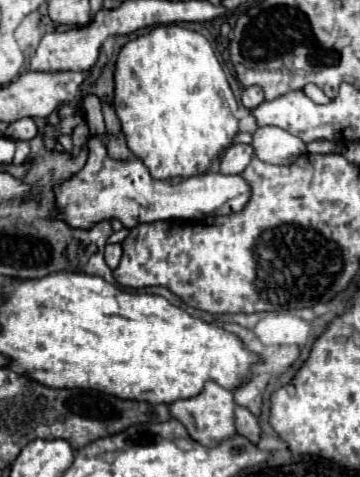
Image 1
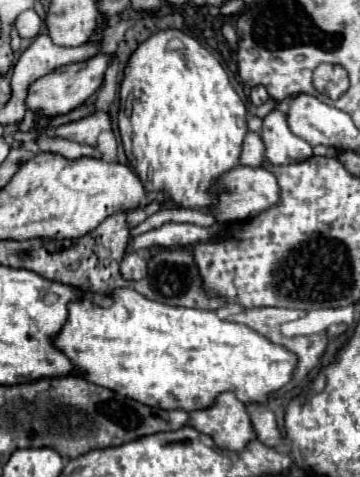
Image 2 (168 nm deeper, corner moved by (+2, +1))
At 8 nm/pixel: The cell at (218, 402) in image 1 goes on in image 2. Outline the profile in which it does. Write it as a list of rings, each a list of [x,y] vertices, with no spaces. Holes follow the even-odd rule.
[[[232,392],[218,394],[212,406],[190,412],[188,424],[200,430],[200,434],[212,436],[216,446],[222,450],[240,452],[256,438],[244,404]]]

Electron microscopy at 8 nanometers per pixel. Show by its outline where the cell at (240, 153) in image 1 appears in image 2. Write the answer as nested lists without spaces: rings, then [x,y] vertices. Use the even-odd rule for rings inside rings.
[[[248,132],[242,144],[242,152],[240,152],[240,164],[242,166],[260,166],[260,162],[264,160],[264,142],[260,138],[260,134]]]

